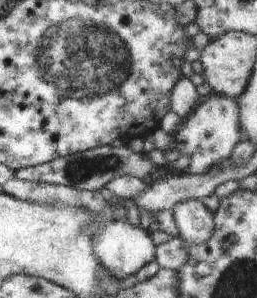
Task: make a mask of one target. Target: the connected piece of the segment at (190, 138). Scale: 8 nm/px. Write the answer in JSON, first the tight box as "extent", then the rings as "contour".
{"extent":[174,93,240,174],"contour":[[[212,93],[207,98],[201,99],[174,134],[175,149],[181,154],[190,154],[191,162],[186,173],[204,174],[230,159],[234,146],[240,140],[240,131],[237,100],[218,93]]]}

